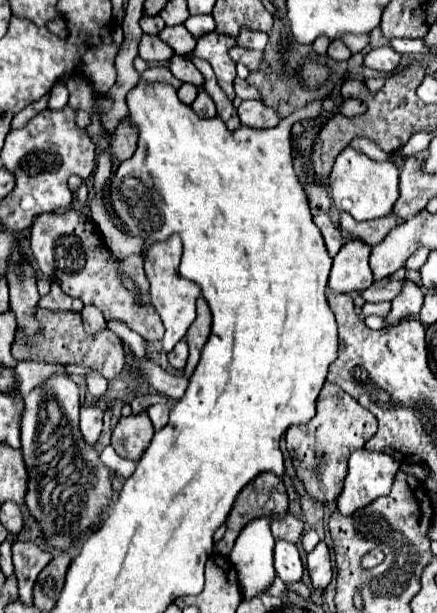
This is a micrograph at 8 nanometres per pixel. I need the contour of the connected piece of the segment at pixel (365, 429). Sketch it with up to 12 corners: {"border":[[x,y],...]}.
{"border":[[324,383],[314,419],[286,431],[306,491],[342,491],[348,455],[376,417]]}

